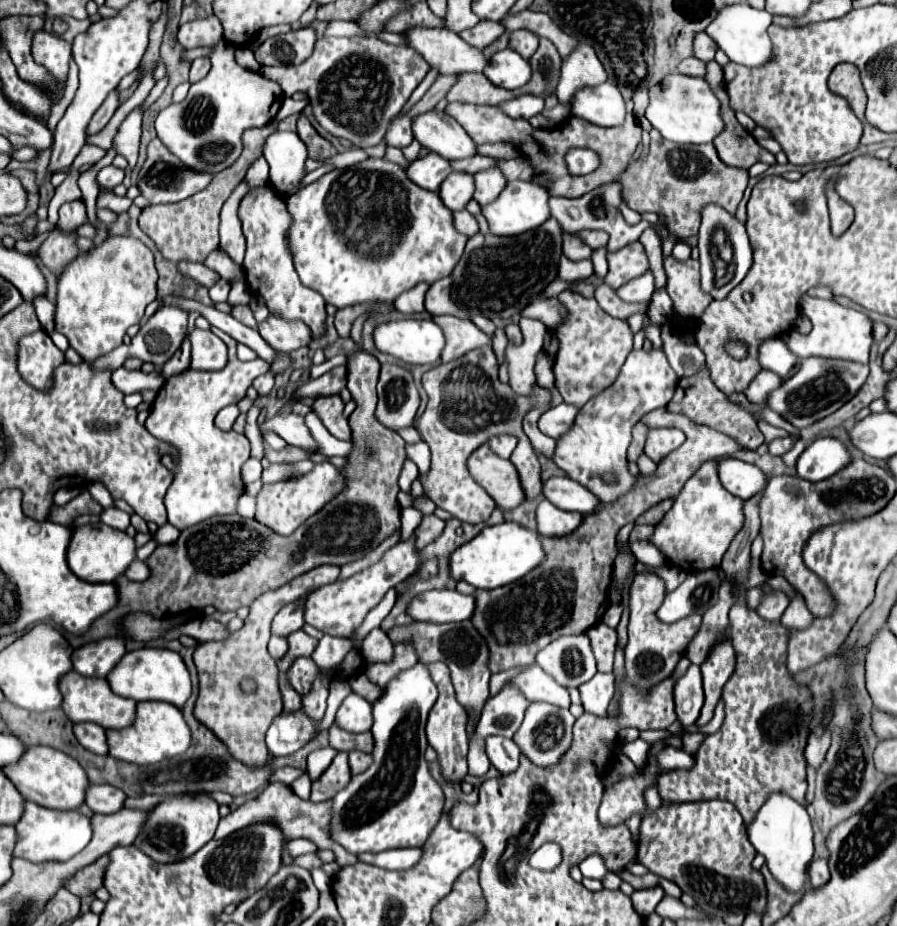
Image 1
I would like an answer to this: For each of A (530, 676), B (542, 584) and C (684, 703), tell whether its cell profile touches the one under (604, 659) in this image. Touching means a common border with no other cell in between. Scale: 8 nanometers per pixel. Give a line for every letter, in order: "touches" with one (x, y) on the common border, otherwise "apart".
A: apart
B: touches (592, 625)
C: apart

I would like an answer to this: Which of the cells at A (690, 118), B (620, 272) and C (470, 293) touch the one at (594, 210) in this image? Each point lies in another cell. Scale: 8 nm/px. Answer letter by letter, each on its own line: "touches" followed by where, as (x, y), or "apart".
A: apart
B: touches (623, 247)
C: touches (558, 222)

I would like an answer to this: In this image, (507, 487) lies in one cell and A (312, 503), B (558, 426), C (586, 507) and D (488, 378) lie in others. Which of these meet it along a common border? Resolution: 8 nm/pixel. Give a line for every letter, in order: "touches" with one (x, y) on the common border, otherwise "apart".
A: apart
B: apart
C: apart
D: touches (474, 478)

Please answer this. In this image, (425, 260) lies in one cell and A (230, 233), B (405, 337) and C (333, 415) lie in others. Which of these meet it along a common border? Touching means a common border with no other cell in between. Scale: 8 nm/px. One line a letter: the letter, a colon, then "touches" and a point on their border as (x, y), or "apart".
A: apart
B: apart
C: apart

